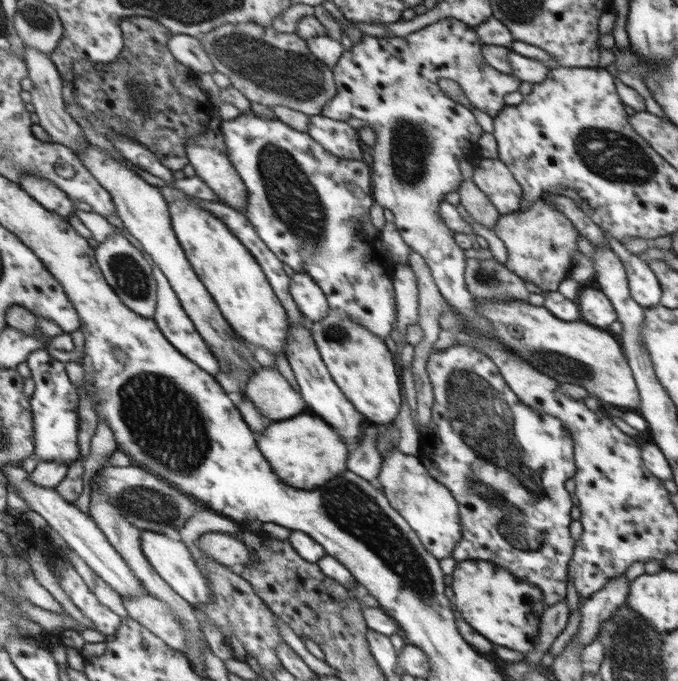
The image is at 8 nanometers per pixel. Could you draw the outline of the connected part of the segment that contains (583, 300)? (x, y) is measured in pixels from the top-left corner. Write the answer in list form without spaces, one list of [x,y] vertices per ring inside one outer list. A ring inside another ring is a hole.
[[[584,288],[579,294],[578,305],[586,323],[599,329],[605,329],[616,320],[616,308],[600,288]]]

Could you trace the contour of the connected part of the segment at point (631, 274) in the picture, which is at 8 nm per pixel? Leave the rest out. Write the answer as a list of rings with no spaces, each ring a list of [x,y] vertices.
[[[603,231],[610,249],[620,259],[627,270],[629,290],[632,297],[643,307],[655,307],[661,301],[662,289],[657,276],[652,272],[647,261],[642,261],[638,255],[632,254],[619,240]]]

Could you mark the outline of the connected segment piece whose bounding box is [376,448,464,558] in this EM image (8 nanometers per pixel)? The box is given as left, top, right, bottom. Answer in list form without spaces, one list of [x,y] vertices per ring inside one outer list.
[[[398,448],[392,450],[392,453],[383,458],[382,469],[376,480],[382,486],[389,503],[398,506],[398,510],[406,514],[405,521],[417,531],[419,539],[429,549],[430,554],[434,558],[452,557],[464,532],[460,507],[452,491],[429,474],[421,456],[406,455]]]

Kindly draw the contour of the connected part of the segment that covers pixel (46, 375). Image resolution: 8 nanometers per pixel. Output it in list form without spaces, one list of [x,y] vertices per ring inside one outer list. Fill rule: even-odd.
[[[38,350],[27,363],[37,383],[37,392],[33,397],[34,415],[37,416],[37,460],[74,464],[82,456],[79,390],[72,384],[66,364],[55,360],[48,350]]]

